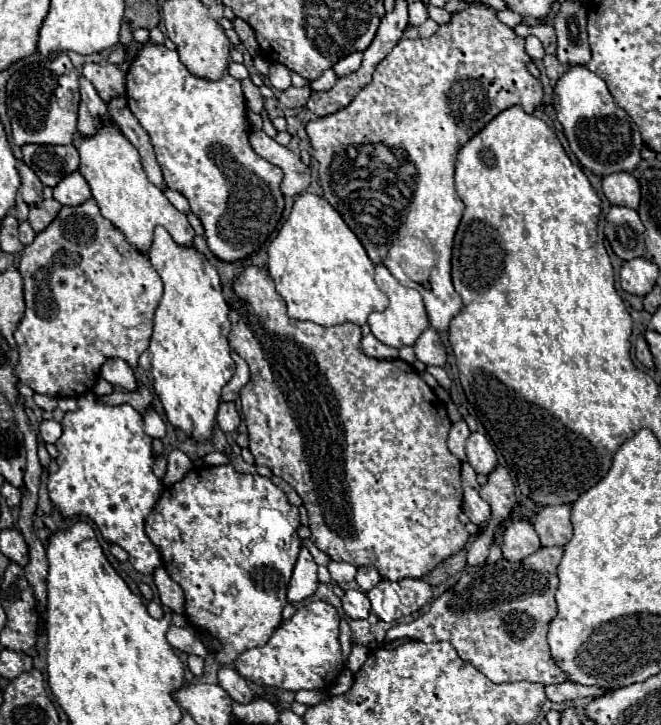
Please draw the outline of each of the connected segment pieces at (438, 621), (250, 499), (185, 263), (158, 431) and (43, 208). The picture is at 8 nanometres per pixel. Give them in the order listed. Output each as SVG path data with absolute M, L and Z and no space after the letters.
M540 547L522 561L500 559L492 565L484 563L466 571L460 581L436 597L426 613L418 619L394 625L386 639L414 639L424 643L448 641L458 655L474 665L494 683L532 681L532 683L564 683L566 675L550 659L546 643L548 623L556 615L554 591L558 589L556 567L562 559L560 547Z
M232 465L196 467L188 471L182 481L162 491L160 503L156 503L154 511L146 519L146 535L158 547L162 565L166 567L170 577L184 591L184 615L190 627L200 629L200 635L208 635L220 641L220 651L214 651L216 663L220 665L230 665L246 649L266 645L274 629L282 623L288 581L298 559L298 551L292 551L296 545L296 535L290 537L290 545L274 545L270 537L256 535L256 515L262 507L280 511L292 525L292 529L300 525L298 509L288 503L286 495L268 477L244 475L238 473Z
M156 227L148 257L164 283L164 295L156 309L150 347L140 355L140 367L152 383L170 425L194 441L208 441L216 425L220 391L234 375L228 345L228 305L222 297L220 279L202 253L194 247L176 245L164 227Z
M146 409L142 417L144 417L144 429L150 437L164 437L166 435L164 421L160 419L160 415L154 409Z
M44 199L42 203L38 205L32 205L30 207L30 215L28 215L28 221L32 225L32 229L36 233L40 233L42 229L46 229L50 225L50 221L58 215L58 211L62 209L62 205L54 199Z

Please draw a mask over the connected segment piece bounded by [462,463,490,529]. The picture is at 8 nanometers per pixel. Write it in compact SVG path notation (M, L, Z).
M468 463L462 465L462 487L464 487L462 511L468 515L468 519L474 525L482 529L484 523L490 519L490 505L478 495L480 485L476 481L476 471Z

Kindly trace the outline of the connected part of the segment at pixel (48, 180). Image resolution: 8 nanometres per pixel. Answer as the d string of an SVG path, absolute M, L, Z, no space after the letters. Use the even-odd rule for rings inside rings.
M24 145L22 161L48 187L56 187L66 175L80 165L80 155L74 145Z

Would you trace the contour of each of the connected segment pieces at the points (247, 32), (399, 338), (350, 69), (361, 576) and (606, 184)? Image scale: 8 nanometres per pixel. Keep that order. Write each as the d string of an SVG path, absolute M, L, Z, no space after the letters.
M236 17L234 29L237 32L242 44L247 51L254 57L259 54L260 47L256 41L254 31L244 20Z
M378 265L376 267L376 283L378 287L388 295L390 299L390 305L386 311L382 313L372 313L368 317L368 325L370 325L370 331L372 335L388 345L388 347L396 347L396 349L402 349L406 345L414 345L414 341L428 329L428 315L426 315L426 309L424 309L424 301L422 301L422 295L416 291L416 289L410 289L410 287L404 287L400 285L392 275L390 271L384 267L384 265Z
M360 51L352 53L334 65L334 73L336 73L336 77L346 77L346 75L354 73L360 67L360 63L362 63L362 53Z
M360 567L358 573L356 573L356 583L360 585L360 589L364 593L368 593L374 585L380 583L380 575L378 575L378 571L374 567Z
M612 173L602 179L602 189L610 205L624 205L638 209L640 205L640 183L630 173Z

